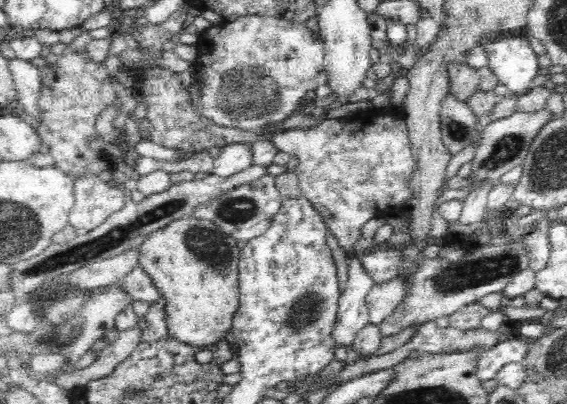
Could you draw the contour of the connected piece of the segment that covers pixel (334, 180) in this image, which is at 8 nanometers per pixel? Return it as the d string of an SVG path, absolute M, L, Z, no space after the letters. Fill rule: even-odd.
M401 109L390 115L376 115L376 112L364 114L360 121L345 118L324 119L309 128L293 128L272 132L269 143L277 151L298 157L298 165L293 172L298 176L302 196L312 202L314 208L322 214L328 231L348 252L354 252L353 245L361 237L360 229L372 217L387 218L402 211L405 199L411 194L407 181L415 166L411 154L411 141L407 123L401 116Z

